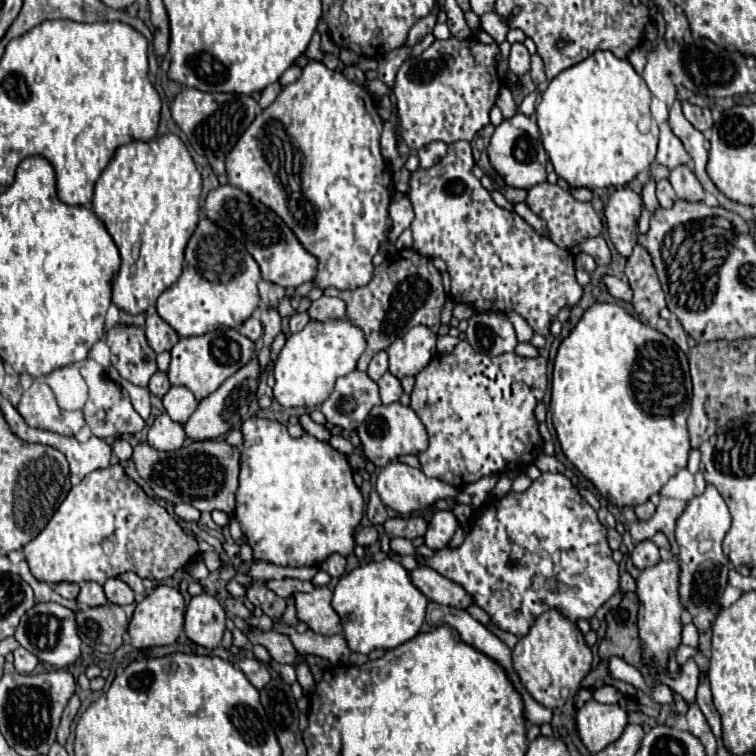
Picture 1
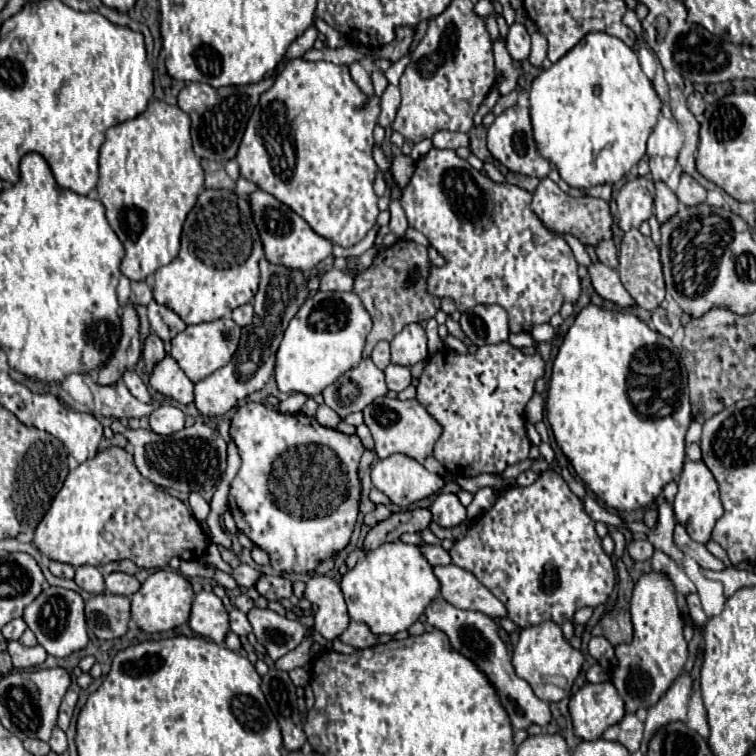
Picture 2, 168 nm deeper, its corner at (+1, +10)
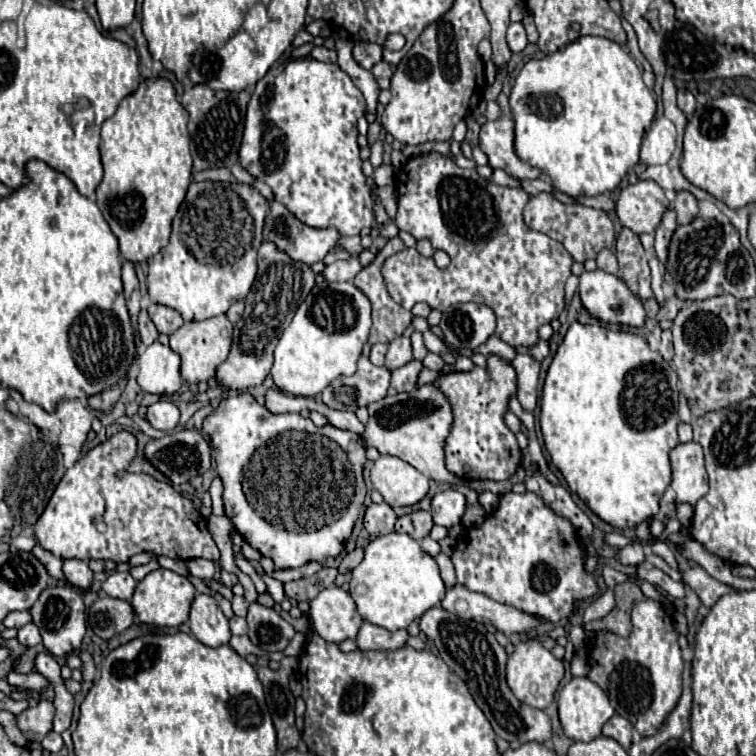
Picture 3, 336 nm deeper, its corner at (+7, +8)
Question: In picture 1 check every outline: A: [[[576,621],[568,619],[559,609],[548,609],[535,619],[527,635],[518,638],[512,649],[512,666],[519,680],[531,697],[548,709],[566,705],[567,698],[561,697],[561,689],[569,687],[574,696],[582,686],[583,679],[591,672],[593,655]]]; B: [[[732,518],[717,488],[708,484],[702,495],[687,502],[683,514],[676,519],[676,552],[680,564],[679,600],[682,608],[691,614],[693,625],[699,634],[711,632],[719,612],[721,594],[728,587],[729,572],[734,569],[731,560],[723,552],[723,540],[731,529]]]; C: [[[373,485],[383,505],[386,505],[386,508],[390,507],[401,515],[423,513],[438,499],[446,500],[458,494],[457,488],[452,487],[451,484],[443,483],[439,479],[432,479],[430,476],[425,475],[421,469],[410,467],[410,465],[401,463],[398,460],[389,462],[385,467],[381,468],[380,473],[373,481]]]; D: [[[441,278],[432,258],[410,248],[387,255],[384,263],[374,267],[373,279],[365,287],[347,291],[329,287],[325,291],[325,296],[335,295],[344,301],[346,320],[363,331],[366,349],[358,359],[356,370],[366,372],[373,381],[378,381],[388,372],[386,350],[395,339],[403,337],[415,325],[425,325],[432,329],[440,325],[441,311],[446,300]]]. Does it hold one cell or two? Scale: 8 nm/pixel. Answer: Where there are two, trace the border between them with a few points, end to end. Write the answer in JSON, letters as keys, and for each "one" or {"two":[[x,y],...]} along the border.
{"A":"one","B":"one","C":"one","D":{"two":[[385,351],[377,352],[370,359],[366,372]]}}

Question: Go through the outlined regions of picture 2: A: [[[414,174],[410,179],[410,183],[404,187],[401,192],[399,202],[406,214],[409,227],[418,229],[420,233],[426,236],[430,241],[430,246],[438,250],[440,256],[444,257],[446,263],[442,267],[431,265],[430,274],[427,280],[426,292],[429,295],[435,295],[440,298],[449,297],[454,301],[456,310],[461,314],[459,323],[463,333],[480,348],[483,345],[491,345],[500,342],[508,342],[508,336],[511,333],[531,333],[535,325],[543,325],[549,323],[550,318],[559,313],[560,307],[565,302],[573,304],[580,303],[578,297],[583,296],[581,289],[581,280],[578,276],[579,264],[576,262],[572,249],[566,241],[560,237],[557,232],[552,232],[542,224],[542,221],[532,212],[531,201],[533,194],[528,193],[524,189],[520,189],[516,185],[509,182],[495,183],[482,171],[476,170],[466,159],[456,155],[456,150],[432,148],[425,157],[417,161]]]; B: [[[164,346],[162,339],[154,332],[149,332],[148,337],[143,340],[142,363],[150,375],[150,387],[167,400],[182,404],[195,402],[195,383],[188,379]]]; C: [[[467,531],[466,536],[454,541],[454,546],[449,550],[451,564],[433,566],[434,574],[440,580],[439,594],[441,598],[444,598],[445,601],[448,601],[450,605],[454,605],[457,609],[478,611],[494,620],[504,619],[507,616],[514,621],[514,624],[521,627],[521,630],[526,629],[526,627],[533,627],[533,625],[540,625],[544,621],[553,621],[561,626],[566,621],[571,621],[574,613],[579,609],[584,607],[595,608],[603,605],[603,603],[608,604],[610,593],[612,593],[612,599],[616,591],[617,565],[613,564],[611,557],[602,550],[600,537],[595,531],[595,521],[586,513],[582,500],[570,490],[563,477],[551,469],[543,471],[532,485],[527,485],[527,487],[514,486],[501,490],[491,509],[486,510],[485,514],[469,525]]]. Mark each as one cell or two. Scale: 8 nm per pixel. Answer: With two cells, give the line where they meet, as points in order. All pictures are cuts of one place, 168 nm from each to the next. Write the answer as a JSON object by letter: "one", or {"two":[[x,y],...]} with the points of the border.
{"A":{"two":[[462,313],[479,303],[497,303],[507,314],[509,333]]},"B":{"two":[[167,354],[151,368],[149,374]]},"C":{"two":[[451,564],[456,564],[471,572],[505,606],[507,616]]}}

